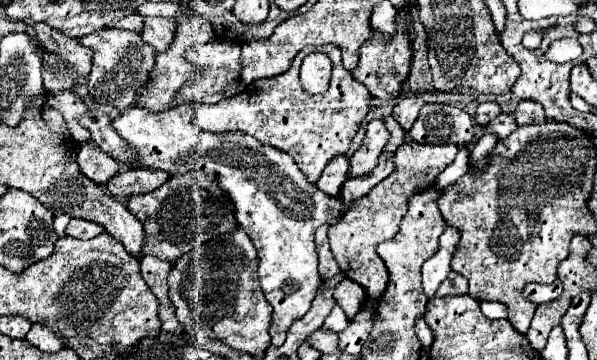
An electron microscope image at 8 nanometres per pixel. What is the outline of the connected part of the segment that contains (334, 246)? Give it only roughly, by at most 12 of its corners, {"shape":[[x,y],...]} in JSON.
{"shape":[[405,141],[395,171],[329,229],[345,277],[381,299],[409,197],[435,185],[455,145]]}

